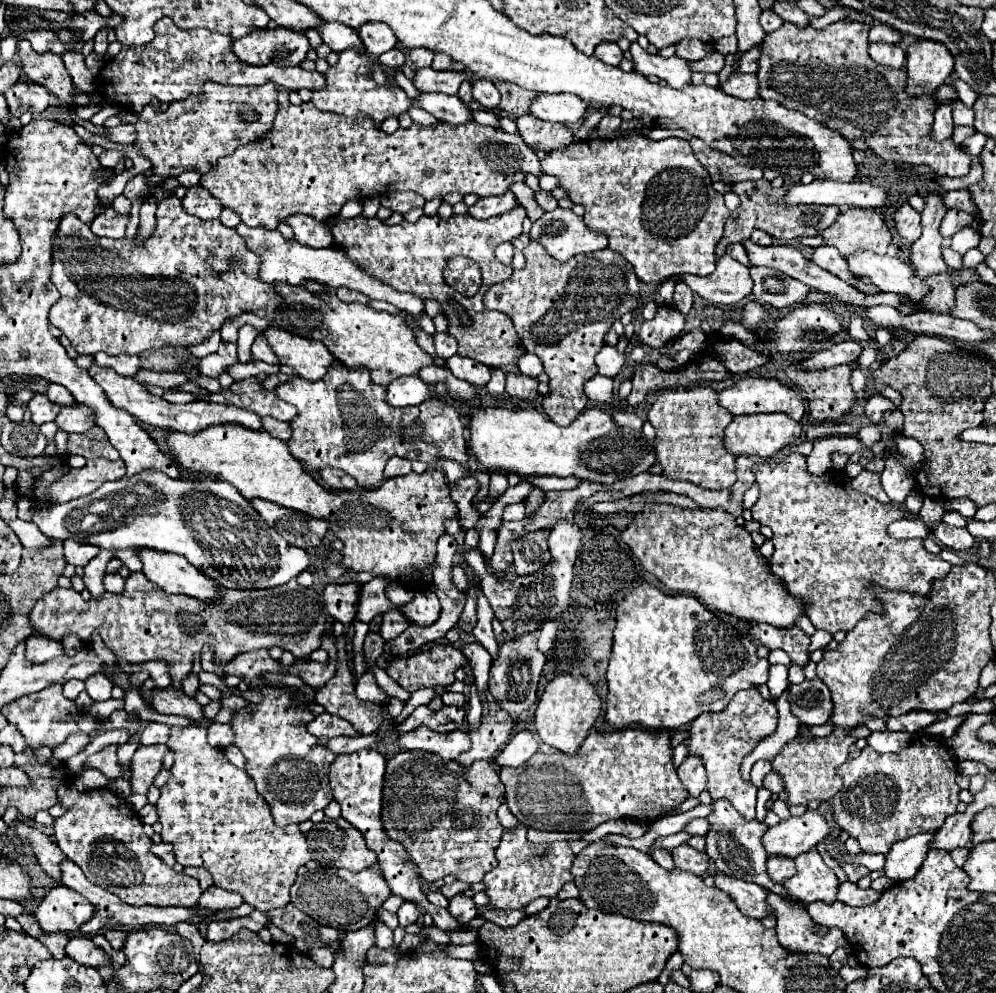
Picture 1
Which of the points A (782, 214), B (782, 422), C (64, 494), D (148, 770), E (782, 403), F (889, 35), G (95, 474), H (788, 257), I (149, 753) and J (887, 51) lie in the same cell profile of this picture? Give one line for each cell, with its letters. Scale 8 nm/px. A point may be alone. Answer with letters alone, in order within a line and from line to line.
A
B
C G
D I
E
F
H
J

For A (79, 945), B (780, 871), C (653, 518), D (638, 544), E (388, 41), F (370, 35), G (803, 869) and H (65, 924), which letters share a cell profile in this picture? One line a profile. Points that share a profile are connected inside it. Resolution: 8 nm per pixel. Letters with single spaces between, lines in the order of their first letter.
A
B
C D
E F
G
H

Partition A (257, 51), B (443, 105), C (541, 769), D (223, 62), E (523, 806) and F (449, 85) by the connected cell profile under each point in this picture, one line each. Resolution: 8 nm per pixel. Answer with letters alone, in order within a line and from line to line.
A
B
C E
D
F

